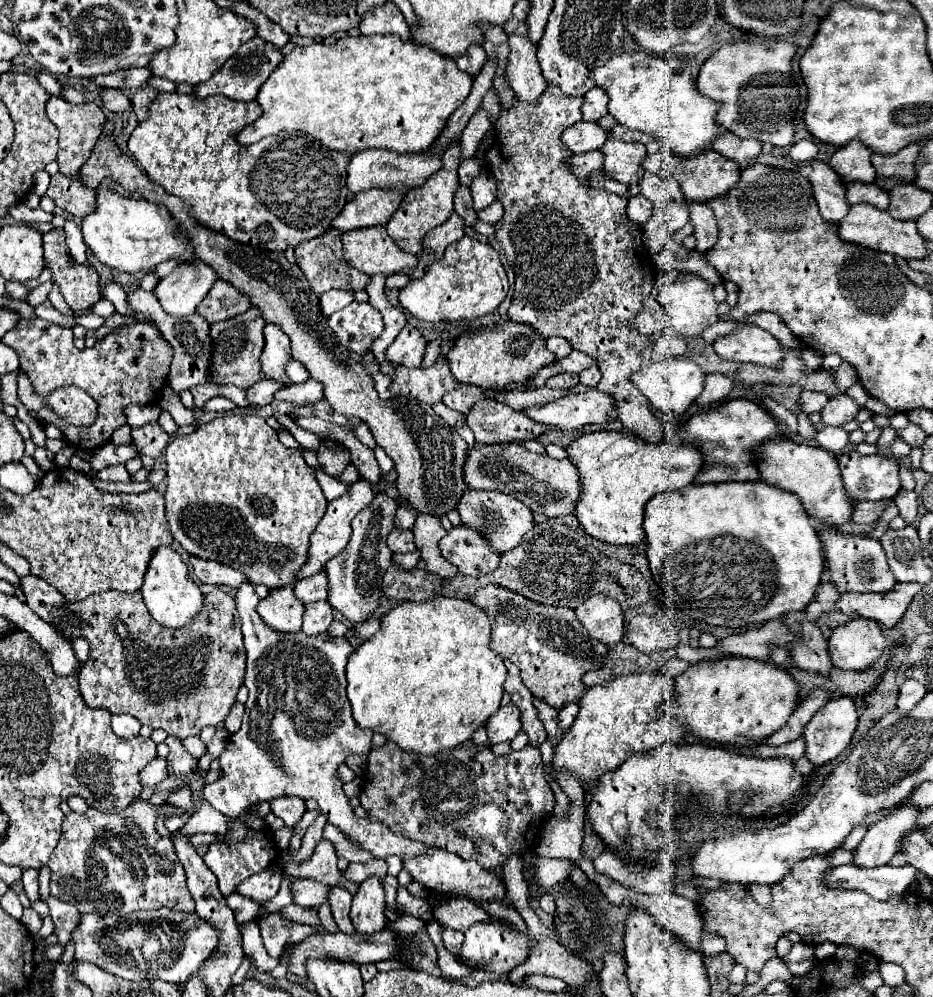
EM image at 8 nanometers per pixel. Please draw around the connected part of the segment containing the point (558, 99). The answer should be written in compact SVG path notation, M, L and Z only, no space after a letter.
M548 84L548 90L542 94L540 98L540 104L538 106L532 106L532 104L526 104L526 102L516 102L514 108L510 110L502 110L500 116L498 116L498 124L496 124L496 144L494 148L488 152L488 170L492 172L492 176L496 178L496 184L498 184L498 200L502 202L504 206L504 216L500 218L500 222L494 226L496 228L496 240L502 244L504 252L506 252L506 258L508 262L512 262L512 268L516 272L516 284L514 284L514 298L512 298L512 306L508 310L508 318L512 322L524 322L524 324L530 324L538 334L542 334L544 338L550 338L550 336L564 336L574 350L580 350L588 356L592 356L596 362L598 362L598 368L602 372L602 380L596 388L600 388L600 392L604 394L610 394L614 398L614 410L618 412L618 418L620 422L624 424L624 428L648 442L658 442L662 440L662 426L660 422L650 414L650 408L648 408L648 400L644 400L644 396L638 392L636 386L632 386L630 382L630 376L634 372L638 372L642 360L640 360L640 350L650 344L648 336L640 336L638 332L630 330L628 326L628 320L632 320L640 310L642 310L642 300L648 298L650 290L654 288L654 266L652 266L652 260L650 256L646 254L646 250L642 248L642 226L628 220L626 216L626 204L628 200L624 196L616 196L616 194L610 194L610 192L604 192L604 190L598 190L598 188L592 188L590 182L586 180L586 186L582 184L580 178L576 178L568 166L566 166L566 160L572 156L570 150L566 150L560 142L560 134L564 132L564 128L572 126L574 122L582 120L582 112L580 112L580 106L582 106L582 98L572 98L572 96L564 96L560 92L560 88L556 88L554 84Z

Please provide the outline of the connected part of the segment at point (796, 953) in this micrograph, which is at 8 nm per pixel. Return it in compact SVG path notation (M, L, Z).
M799 942L793 944L793 947L788 955L786 955L782 960L784 962L803 962L806 960L811 960L814 957L814 947L812 945L806 944L804 942Z

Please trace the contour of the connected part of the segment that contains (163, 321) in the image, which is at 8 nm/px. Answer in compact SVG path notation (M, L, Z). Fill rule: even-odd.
M136 288L128 294L128 304L142 312L144 316L148 316L150 320L156 322L158 330L162 332L164 340L168 340L168 344L172 344L174 348L174 356L172 356L172 364L170 364L170 374L168 374L168 384L174 388L174 392L180 392L184 388L190 388L194 384L206 384L210 382L210 372L208 372L208 364L210 364L210 354L212 354L212 340L210 340L210 324L200 316L200 314L192 314L192 316L184 316L184 318L176 318L176 316L168 316L160 304L156 302L156 296L152 292L146 292L142 288Z

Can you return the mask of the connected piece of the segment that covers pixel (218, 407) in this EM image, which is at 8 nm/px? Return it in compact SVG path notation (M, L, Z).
M216 396L216 398L208 400L206 406L204 406L206 412L232 412L234 408L236 408L236 404L230 398L224 398L224 396Z

